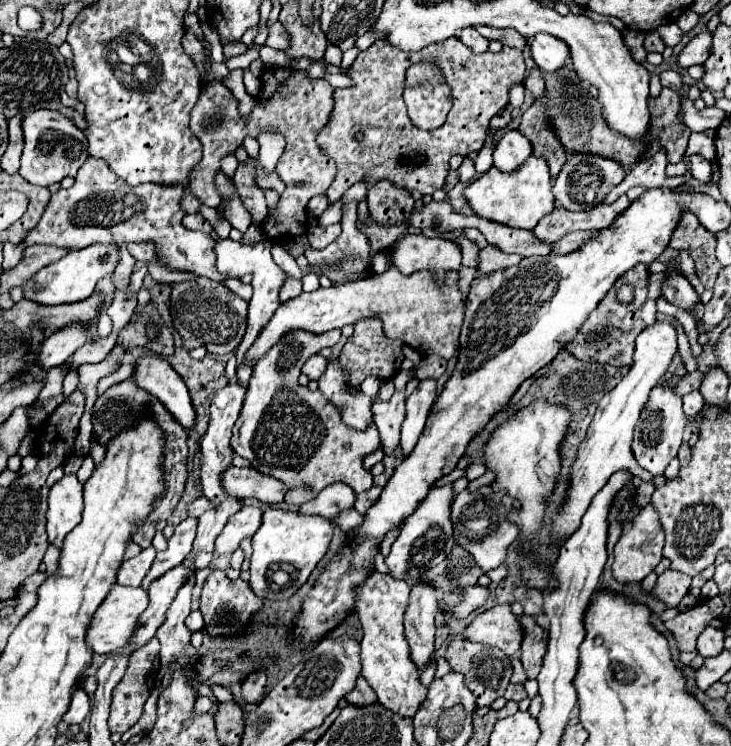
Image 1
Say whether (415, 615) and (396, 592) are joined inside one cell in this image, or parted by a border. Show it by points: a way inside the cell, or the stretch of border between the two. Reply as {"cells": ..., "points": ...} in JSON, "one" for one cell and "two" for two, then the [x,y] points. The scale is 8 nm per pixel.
{"cells":"two","points":[[411,583],[410,603],[404,620],[404,634],[409,646],[410,658],[414,662],[415,667],[421,671]]}

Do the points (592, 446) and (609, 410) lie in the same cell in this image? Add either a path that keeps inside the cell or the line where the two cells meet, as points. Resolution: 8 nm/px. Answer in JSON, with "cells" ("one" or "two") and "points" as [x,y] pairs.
{"cells":"one","points":[[608,431]]}

